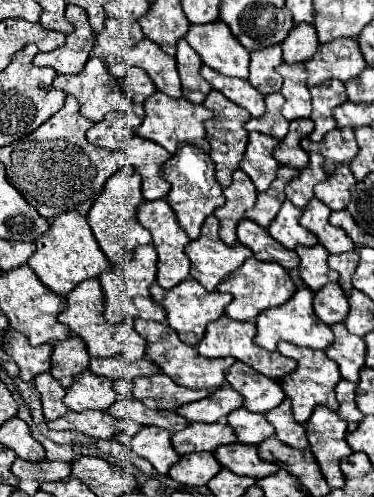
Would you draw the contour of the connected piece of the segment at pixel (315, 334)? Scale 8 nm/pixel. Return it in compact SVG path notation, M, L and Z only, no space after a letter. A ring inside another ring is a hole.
M302 288L286 304L260 312L258 318L256 318L258 332L256 332L254 342L258 346L270 350L270 352L276 350L276 344L280 340L286 340L286 342L292 342L292 344L298 344L298 346L306 346L306 348L320 348L320 350L324 350L332 342L334 334L332 334L330 326L326 326L324 322L320 322L316 318L314 310L312 310L312 298L314 298L314 292L308 290L308 288Z

